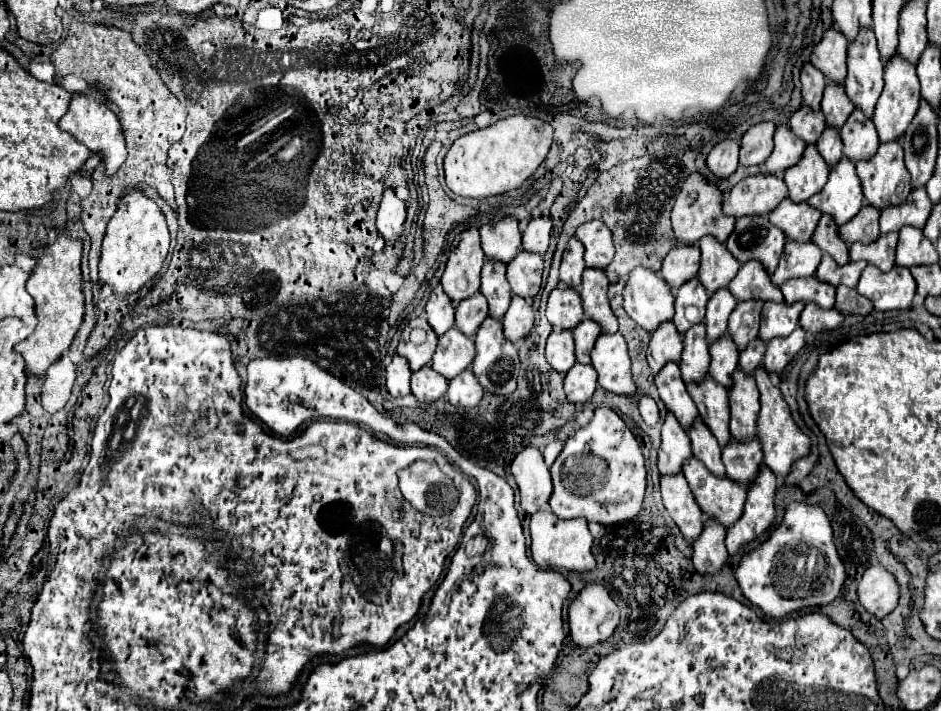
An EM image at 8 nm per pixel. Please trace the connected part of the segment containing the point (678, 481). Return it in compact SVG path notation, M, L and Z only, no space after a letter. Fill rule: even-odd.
M677 472L673 476L661 476L661 496L667 512L681 528L685 540L693 542L703 530L703 512L695 502L683 472Z

